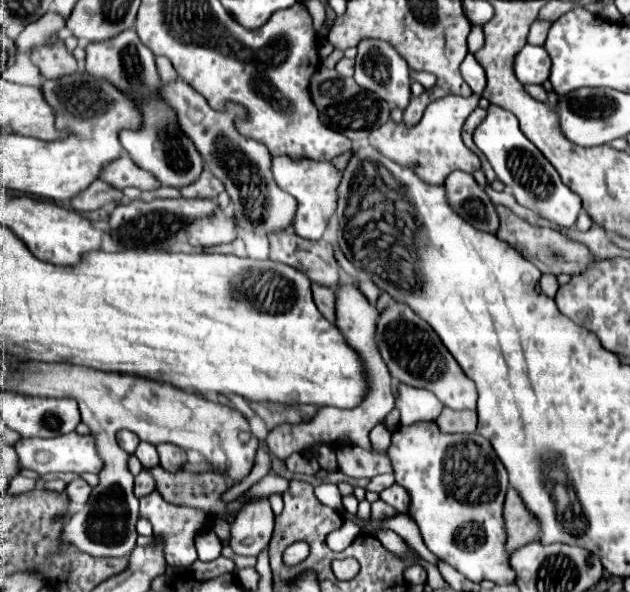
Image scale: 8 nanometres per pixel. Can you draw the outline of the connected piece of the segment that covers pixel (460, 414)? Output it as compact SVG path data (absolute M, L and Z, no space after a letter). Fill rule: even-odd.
M442 409L436 425L442 433L474 433L476 431L476 411L452 411Z

